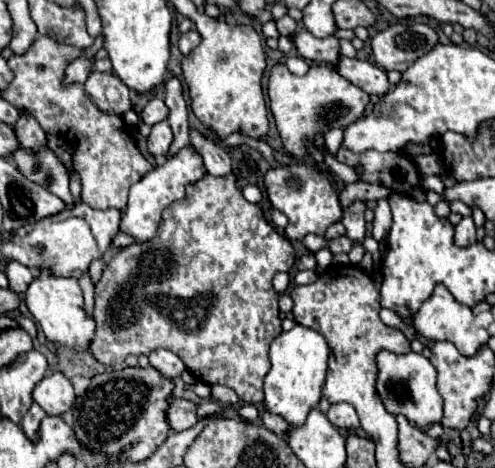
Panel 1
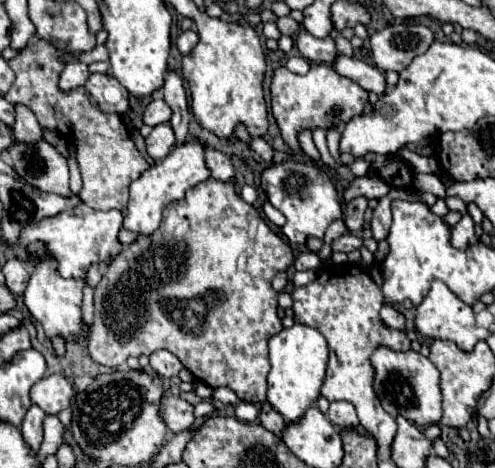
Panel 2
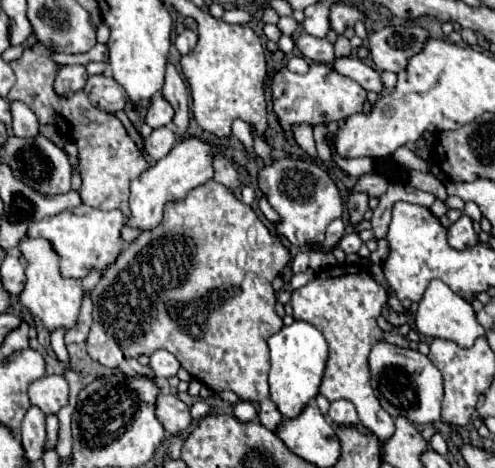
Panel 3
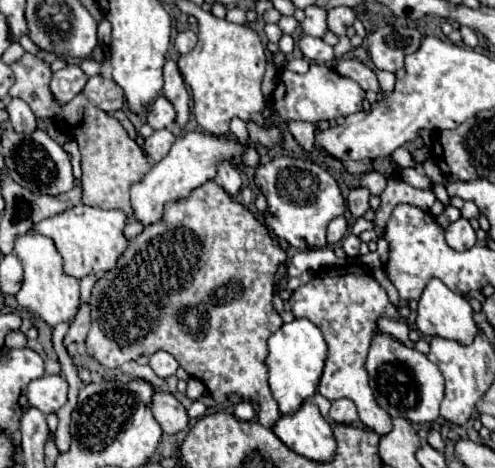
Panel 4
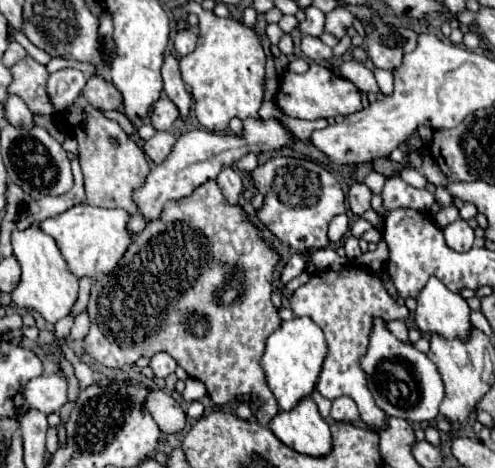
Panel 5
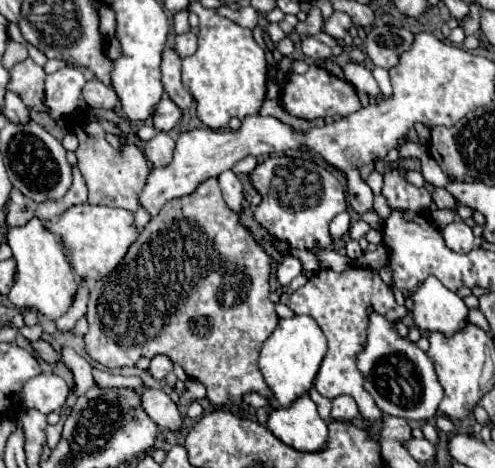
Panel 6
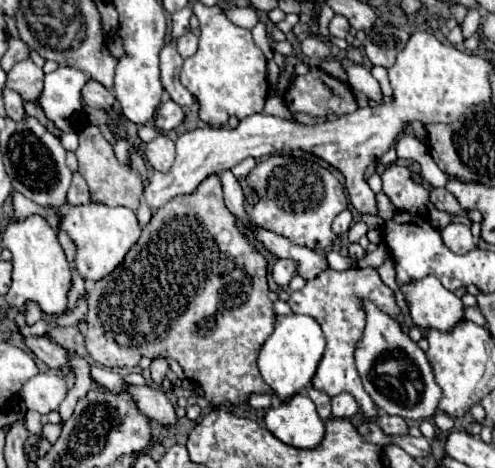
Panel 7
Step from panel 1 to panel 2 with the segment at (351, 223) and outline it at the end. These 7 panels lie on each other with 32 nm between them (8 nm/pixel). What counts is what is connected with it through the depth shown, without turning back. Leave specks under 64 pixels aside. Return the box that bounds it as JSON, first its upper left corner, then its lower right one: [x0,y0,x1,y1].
[344,198,368,238]

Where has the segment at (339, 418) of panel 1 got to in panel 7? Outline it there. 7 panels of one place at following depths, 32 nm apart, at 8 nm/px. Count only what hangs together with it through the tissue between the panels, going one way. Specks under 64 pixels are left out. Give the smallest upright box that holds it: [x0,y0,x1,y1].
[332,394,358,418]

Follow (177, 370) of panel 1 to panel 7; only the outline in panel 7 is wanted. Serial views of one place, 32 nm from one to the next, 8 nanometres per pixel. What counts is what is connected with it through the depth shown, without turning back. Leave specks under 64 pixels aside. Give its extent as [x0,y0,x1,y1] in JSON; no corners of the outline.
[150,356,170,384]

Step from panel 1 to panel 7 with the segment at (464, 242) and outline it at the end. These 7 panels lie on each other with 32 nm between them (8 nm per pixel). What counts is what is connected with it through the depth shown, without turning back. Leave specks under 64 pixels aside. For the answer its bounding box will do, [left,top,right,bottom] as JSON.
[440,222,476,254]

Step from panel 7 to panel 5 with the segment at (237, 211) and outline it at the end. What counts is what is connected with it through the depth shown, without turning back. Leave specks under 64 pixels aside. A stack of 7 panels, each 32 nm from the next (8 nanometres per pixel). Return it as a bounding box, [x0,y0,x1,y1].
[216,166,242,204]

